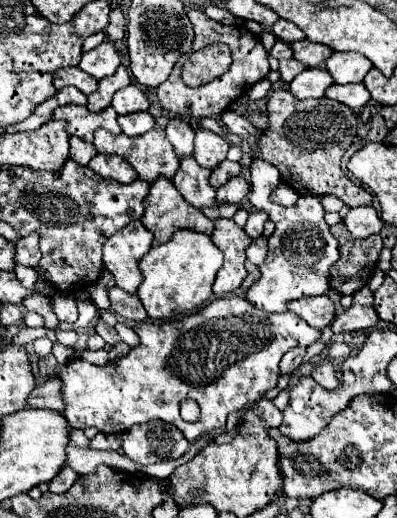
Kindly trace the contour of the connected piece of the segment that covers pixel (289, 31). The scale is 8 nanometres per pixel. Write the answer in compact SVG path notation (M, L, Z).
M282 18L272 26L272 32L274 32L276 38L280 38L284 42L296 42L296 40L304 40L306 38L304 32L296 24L292 24L288 20L282 20Z

